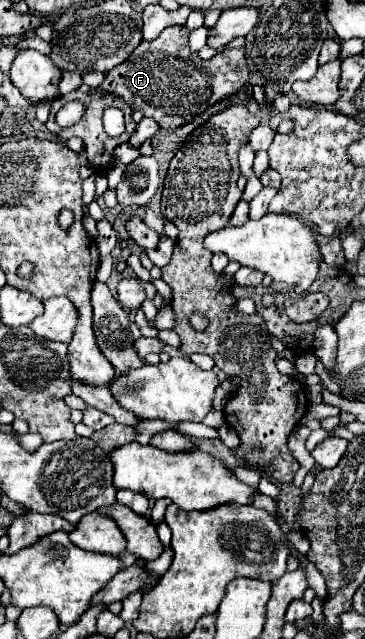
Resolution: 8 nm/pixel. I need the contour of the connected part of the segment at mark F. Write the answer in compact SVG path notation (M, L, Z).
M168 26L156 40L152 40L152 42L144 40L132 52L132 58L128 58L124 64L120 64L120 68L114 68L112 72L106 74L106 80L98 90L106 92L106 94L116 92L116 96L124 98L132 106L132 110L140 110L144 116L154 118L162 128L172 128L172 130L192 122L198 114L202 114L210 106L218 104L220 100L236 96L244 88L244 84L250 80L246 50L244 48L226 50L226 52L216 54L212 60L202 60L198 52L190 50L188 36L190 36L190 32L186 30L186 26Z

